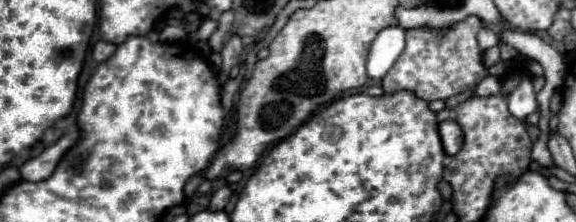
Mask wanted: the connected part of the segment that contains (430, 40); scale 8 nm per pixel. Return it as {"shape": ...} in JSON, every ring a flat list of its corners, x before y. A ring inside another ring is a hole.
{"shape":[[467,16,465,20,449,26,447,30,427,30,427,28,413,28,407,30,407,46,397,62,391,66,387,76,383,78,381,86,385,94,395,94,401,90,413,92,425,102,431,100,447,100,459,92,465,92,479,84,487,70,481,62,481,50,475,44,475,34,483,22,477,16]]}

